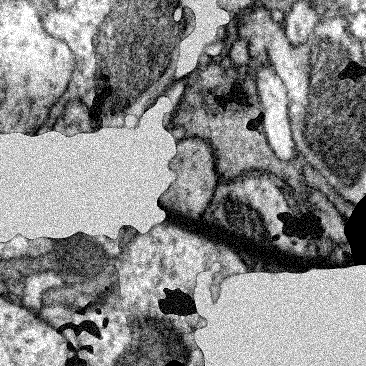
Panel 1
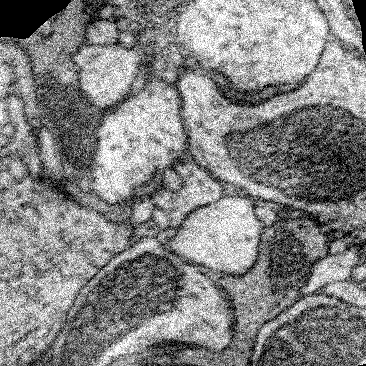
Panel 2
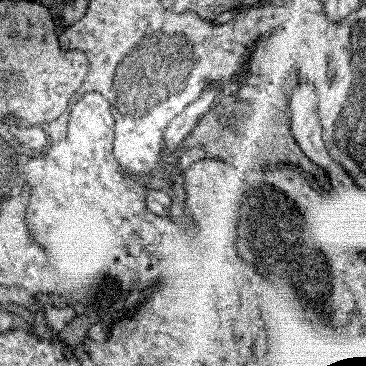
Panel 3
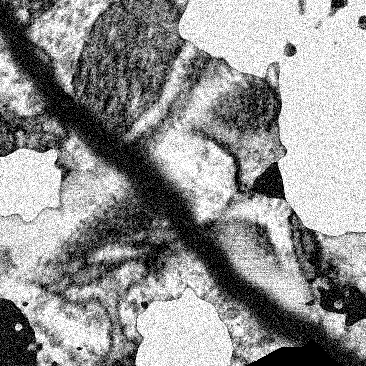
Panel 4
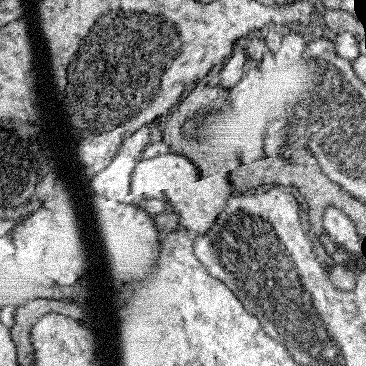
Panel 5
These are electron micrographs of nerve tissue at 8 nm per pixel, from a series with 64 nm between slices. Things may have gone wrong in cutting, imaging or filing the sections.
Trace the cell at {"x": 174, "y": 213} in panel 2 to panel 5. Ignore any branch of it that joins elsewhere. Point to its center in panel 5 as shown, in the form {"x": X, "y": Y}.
{"x": 113, "y": 180}

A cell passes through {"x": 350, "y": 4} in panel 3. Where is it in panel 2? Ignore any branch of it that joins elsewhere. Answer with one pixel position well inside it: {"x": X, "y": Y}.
{"x": 349, "y": 291}

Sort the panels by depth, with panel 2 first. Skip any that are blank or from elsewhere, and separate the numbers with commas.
2, 4, 5, 1, 3

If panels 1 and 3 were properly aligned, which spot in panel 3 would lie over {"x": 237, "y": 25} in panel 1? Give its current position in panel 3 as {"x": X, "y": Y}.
{"x": 268, "y": 50}

